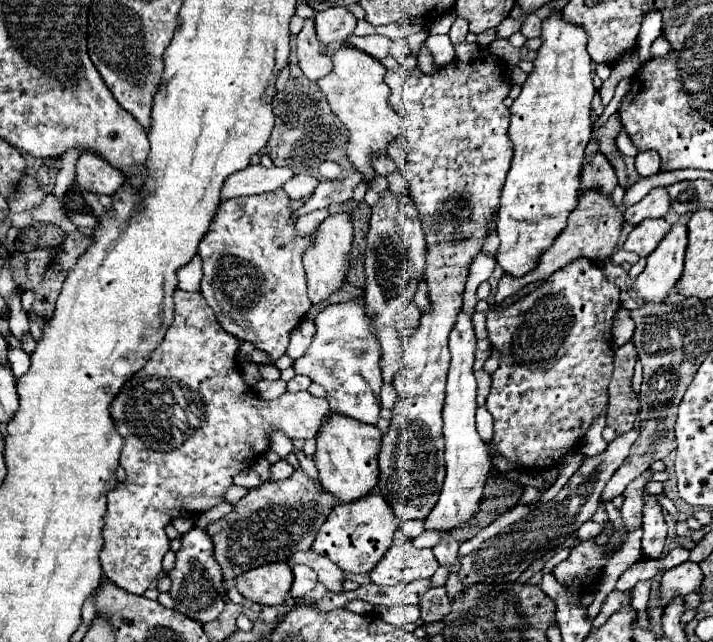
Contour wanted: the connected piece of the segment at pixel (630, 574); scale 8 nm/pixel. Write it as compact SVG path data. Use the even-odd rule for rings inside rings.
M633 564L633 566L629 566L629 568L619 576L619 580L617 580L617 590L621 590L621 592L633 590L637 582L641 582L641 580L651 580L657 572L661 572L661 570L657 570L657 566Z

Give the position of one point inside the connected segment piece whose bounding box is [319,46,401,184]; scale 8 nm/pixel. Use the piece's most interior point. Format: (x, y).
(357, 95)

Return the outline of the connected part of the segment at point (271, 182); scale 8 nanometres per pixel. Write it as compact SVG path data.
M261 164L249 166L245 170L236 172L227 178L223 190L221 190L221 200L235 198L235 196L255 196L255 194L265 194L281 188L293 172L289 168L263 168Z

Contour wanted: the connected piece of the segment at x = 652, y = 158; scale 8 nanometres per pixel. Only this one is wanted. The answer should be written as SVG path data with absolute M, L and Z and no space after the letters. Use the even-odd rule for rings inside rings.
M639 152L635 156L635 170L639 176L651 176L659 172L659 154L657 152Z

